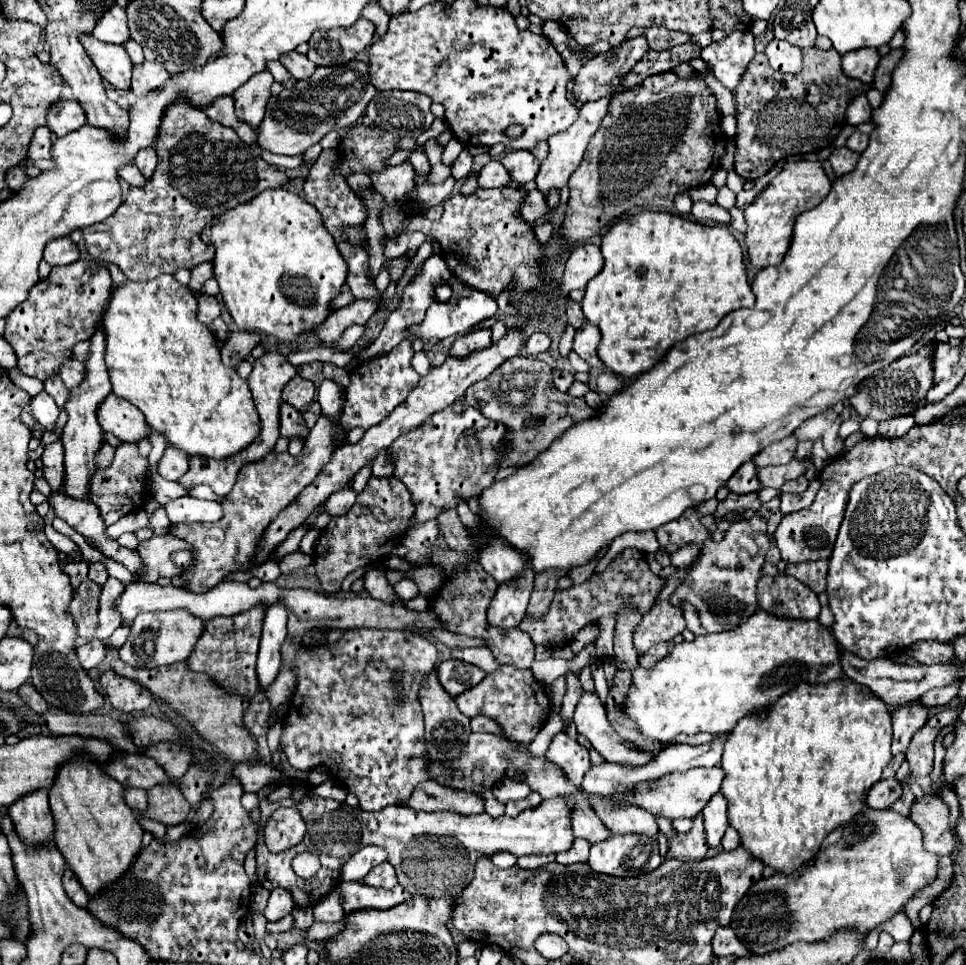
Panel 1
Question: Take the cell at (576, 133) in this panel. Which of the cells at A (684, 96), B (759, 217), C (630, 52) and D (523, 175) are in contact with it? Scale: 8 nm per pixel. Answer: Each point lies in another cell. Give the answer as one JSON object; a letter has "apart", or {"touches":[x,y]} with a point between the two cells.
{"A":{"touches":[590,140]},"B":"apart","C":{"touches":[598,99]},"D":{"touches":[538,170]}}

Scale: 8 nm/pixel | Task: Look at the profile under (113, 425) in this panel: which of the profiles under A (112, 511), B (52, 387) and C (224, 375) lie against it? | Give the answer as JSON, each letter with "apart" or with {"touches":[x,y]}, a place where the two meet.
{"A":{"touches":[129,443]},"B":"apart","C":{"touches":[135,406]}}

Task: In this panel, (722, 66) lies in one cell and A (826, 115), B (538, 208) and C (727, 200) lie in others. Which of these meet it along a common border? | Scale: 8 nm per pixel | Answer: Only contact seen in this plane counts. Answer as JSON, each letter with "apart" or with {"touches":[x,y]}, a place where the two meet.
{"A":{"touches":[744,72]},"B":"apart","C":"apart"}

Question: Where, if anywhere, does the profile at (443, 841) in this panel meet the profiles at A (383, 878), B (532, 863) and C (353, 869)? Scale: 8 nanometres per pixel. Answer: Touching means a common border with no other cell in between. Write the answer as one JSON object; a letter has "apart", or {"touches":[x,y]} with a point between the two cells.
{"A":{"touches":[394,869]},"B":{"touches":[537,854]},"C":{"touches":[357,851]}}

